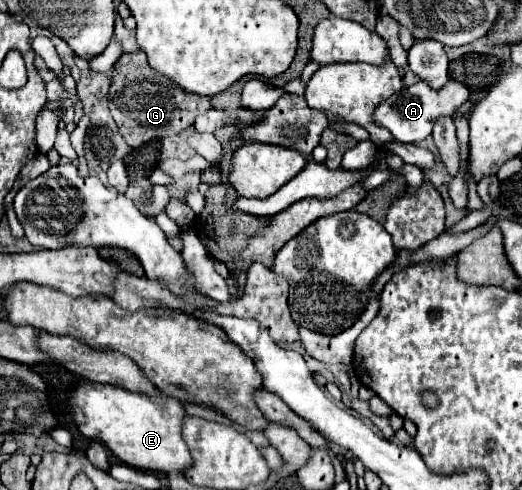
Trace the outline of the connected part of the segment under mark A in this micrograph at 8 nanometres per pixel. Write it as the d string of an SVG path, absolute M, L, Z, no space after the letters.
M419 81L419 83L411 85L411 87L401 89L399 93L391 95L387 101L383 101L381 107L375 109L375 121L379 125L387 127L397 141L419 143L421 139L431 135L433 125L441 117L453 115L453 111L459 105L463 105L467 99L469 99L469 89L463 83L459 83L459 81L447 81L439 91L431 89L425 81Z

